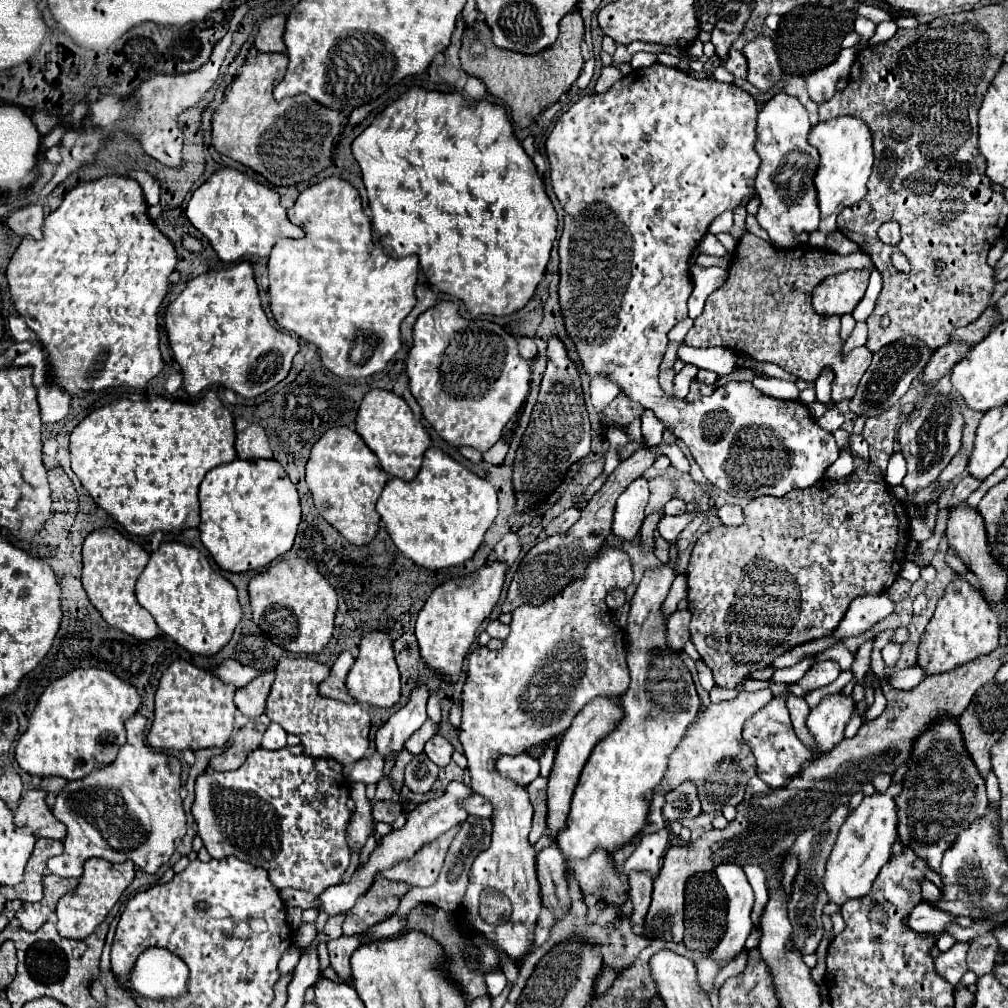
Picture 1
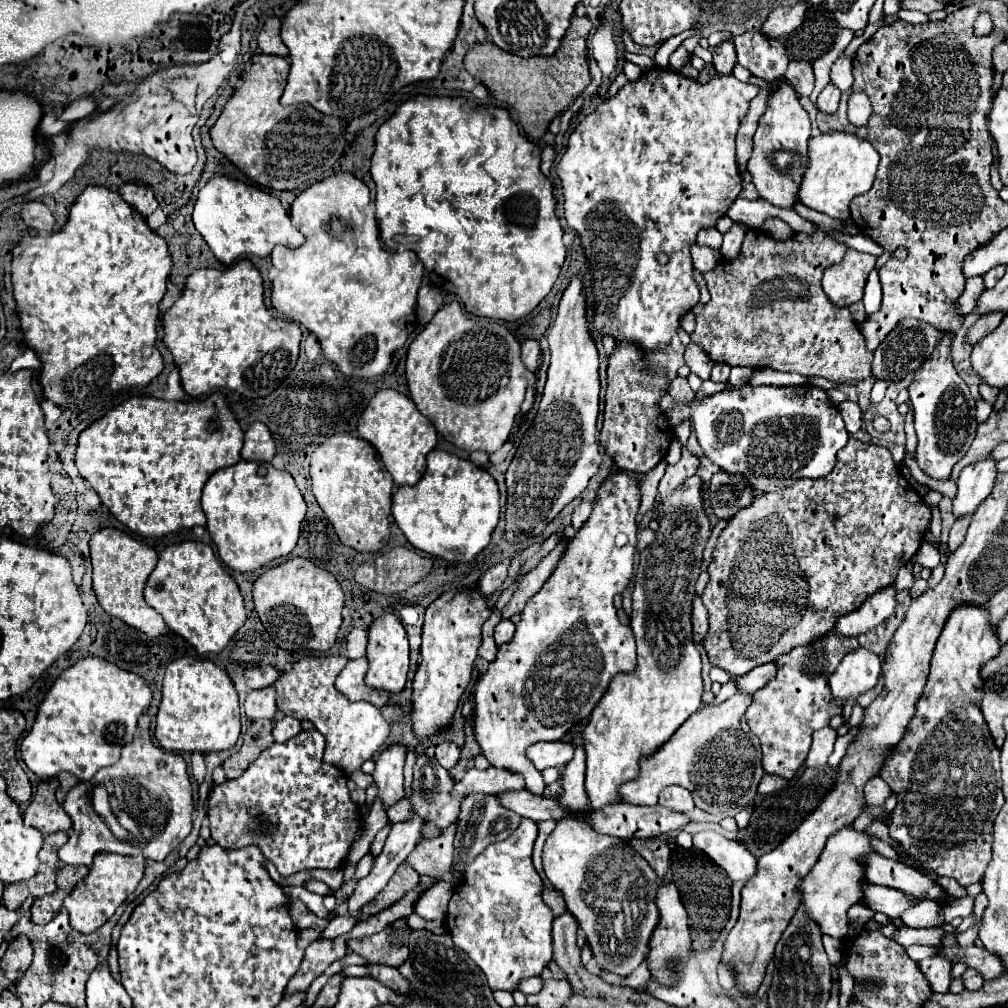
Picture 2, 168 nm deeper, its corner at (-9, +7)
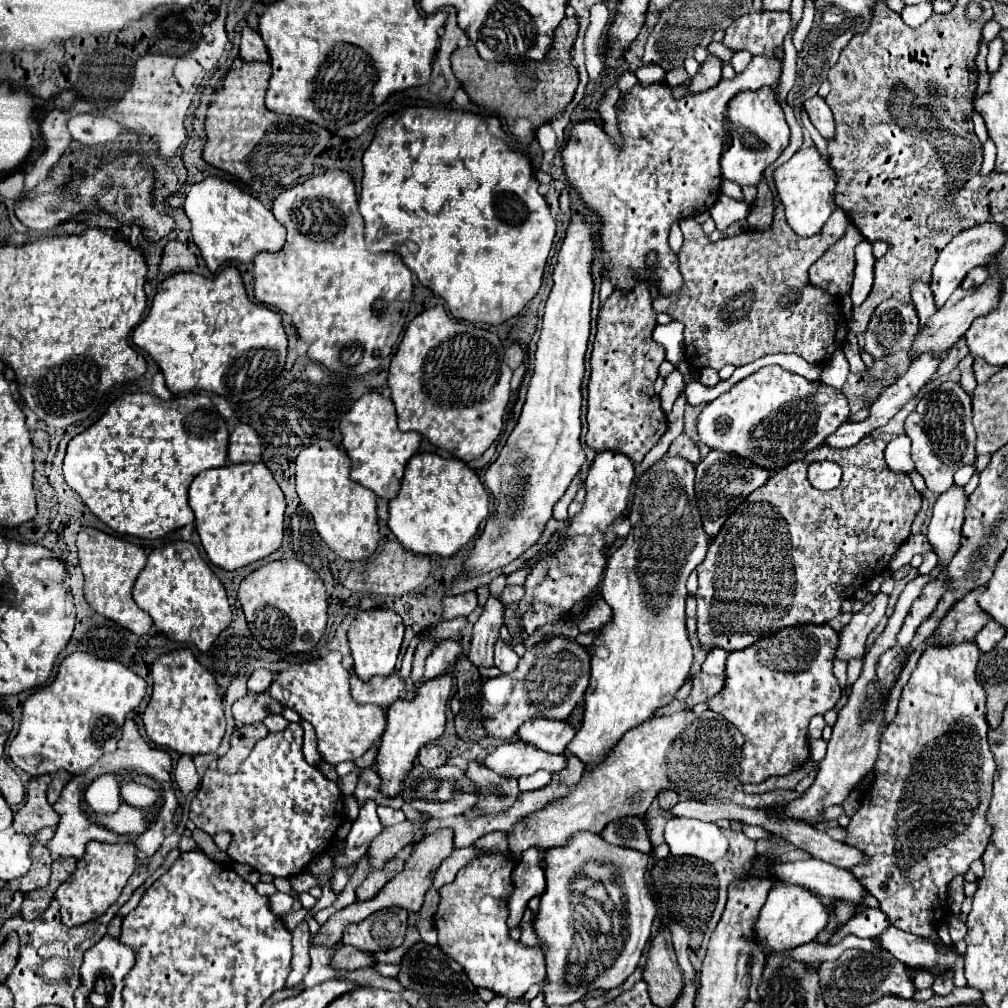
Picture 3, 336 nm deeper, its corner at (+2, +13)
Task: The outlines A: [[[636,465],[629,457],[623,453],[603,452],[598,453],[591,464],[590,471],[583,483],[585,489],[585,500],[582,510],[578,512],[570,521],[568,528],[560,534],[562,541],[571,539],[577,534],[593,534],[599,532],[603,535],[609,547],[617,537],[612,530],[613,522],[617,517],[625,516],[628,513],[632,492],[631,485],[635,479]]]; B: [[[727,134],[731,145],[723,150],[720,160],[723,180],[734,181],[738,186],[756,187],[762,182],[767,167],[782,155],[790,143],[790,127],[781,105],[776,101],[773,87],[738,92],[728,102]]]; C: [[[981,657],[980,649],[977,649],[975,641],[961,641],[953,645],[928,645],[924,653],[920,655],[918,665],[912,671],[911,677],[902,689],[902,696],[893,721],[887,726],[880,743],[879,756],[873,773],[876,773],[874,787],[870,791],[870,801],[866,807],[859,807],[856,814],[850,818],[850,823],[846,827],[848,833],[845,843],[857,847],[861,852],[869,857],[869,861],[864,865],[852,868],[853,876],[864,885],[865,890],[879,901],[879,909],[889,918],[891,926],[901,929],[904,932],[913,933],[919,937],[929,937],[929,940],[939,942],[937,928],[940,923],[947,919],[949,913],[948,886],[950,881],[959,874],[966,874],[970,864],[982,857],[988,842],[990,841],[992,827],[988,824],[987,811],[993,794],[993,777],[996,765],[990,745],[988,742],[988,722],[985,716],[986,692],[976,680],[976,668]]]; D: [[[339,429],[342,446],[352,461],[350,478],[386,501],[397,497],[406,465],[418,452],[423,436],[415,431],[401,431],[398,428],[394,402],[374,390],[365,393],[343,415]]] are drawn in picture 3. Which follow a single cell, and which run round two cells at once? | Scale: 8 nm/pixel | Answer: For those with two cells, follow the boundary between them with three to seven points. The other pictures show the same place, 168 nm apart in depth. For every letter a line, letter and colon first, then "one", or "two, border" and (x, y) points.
A: one
B: one
C: one
D: one

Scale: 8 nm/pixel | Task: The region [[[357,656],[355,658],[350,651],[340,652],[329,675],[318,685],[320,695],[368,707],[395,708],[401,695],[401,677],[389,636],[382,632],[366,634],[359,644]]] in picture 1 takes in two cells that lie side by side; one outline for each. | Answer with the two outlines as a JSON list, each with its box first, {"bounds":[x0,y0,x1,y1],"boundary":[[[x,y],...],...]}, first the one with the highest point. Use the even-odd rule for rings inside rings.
[{"bounds":[346,632,401,708],"boundary":[[[371,632],[362,637],[358,657],[347,674],[346,689],[355,703],[376,708],[395,708],[400,699],[401,677],[398,671],[392,641],[382,632]]]},{"bounds":[318,651,355,703],"boundary":[[[342,651],[336,658],[336,662],[332,665],[327,678],[323,679],[318,685],[318,692],[321,696],[335,698],[347,703],[355,703],[354,698],[350,697],[350,693],[346,689],[347,674],[354,664],[355,657],[350,651]]]}]

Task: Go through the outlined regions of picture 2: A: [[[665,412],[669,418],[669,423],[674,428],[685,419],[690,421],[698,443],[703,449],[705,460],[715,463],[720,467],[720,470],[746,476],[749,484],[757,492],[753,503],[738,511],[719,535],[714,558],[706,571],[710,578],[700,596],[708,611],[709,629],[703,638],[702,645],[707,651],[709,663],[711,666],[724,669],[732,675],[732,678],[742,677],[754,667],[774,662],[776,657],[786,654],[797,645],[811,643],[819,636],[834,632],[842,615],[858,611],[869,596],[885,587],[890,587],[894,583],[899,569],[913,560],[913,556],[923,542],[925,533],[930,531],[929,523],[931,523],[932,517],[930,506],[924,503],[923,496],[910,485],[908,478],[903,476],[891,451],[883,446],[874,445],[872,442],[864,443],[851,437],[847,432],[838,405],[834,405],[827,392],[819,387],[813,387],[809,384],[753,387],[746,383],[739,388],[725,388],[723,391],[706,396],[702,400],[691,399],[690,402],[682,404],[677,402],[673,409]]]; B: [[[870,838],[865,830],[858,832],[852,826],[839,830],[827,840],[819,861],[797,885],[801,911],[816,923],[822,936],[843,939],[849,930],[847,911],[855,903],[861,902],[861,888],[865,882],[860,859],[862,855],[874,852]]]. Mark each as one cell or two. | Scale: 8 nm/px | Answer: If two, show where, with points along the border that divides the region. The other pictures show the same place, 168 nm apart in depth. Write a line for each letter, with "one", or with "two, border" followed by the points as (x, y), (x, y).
A: two, border (850, 436), (836, 453), (834, 465), (827, 474), (799, 478), (786, 487), (757, 493)
B: one

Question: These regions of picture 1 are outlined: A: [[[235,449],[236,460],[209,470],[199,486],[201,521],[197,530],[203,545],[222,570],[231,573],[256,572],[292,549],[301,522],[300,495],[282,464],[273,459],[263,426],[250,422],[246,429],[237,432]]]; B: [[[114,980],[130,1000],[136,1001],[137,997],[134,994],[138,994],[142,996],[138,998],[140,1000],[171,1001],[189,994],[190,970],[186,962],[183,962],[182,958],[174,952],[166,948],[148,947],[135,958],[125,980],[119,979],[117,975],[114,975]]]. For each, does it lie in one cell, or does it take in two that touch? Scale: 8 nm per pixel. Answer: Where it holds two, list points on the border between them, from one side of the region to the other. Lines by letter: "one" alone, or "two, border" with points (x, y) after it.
A: two, border (237, 458), (255, 459), (272, 459)
B: one

